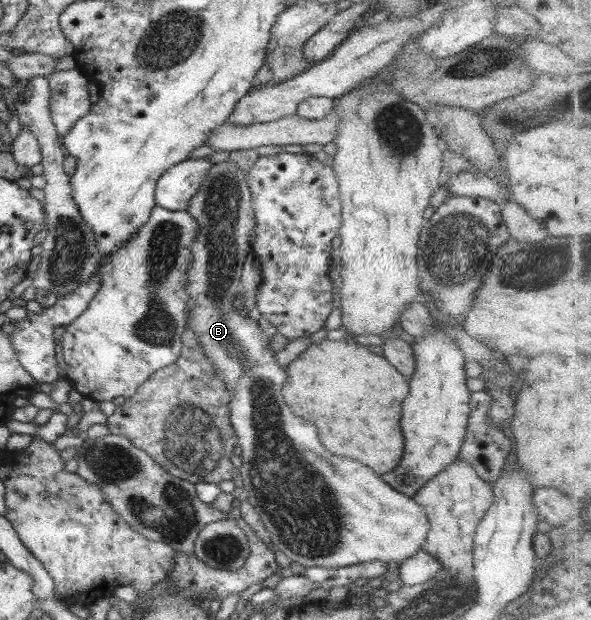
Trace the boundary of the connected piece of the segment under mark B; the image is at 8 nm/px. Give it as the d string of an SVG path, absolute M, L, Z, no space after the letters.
M229 161L211 165L197 194L189 200L187 213L198 226L198 234L190 246L192 261L185 274L187 328L191 328L202 352L214 367L216 376L232 393L228 403L230 428L236 433L241 447L240 476L246 500L259 515L270 541L287 559L303 567L340 568L358 563L379 561L384 565L393 561L400 564L415 555L425 541L429 524L425 512L405 494L397 493L385 485L369 467L341 459L327 453L315 433L315 427L297 419L283 405L280 389L285 372L275 363L275 352L269 350L269 337L261 332L243 311L233 310L234 294L241 290L241 273L245 256L251 253L255 217L249 200L249 187L245 184L247 173Z

